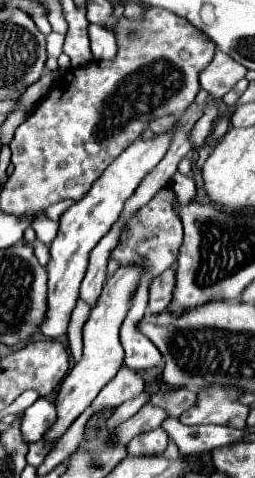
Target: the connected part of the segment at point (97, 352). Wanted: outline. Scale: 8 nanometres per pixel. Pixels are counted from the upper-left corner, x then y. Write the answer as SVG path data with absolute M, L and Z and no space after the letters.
M143 265L119 267L115 271L115 275L111 275L105 281L99 303L91 309L91 315L89 315L87 323L83 325L83 357L71 369L71 373L67 373L67 377L61 383L61 389L57 393L57 425L53 425L53 429L49 429L45 439L49 439L49 441L59 439L65 433L65 429L73 423L73 419L77 419L91 405L93 397L97 397L97 393L103 389L103 385L115 377L117 369L121 369L123 347L119 343L119 327L125 319L125 313L129 311L131 297L139 285L141 271L143 271Z

